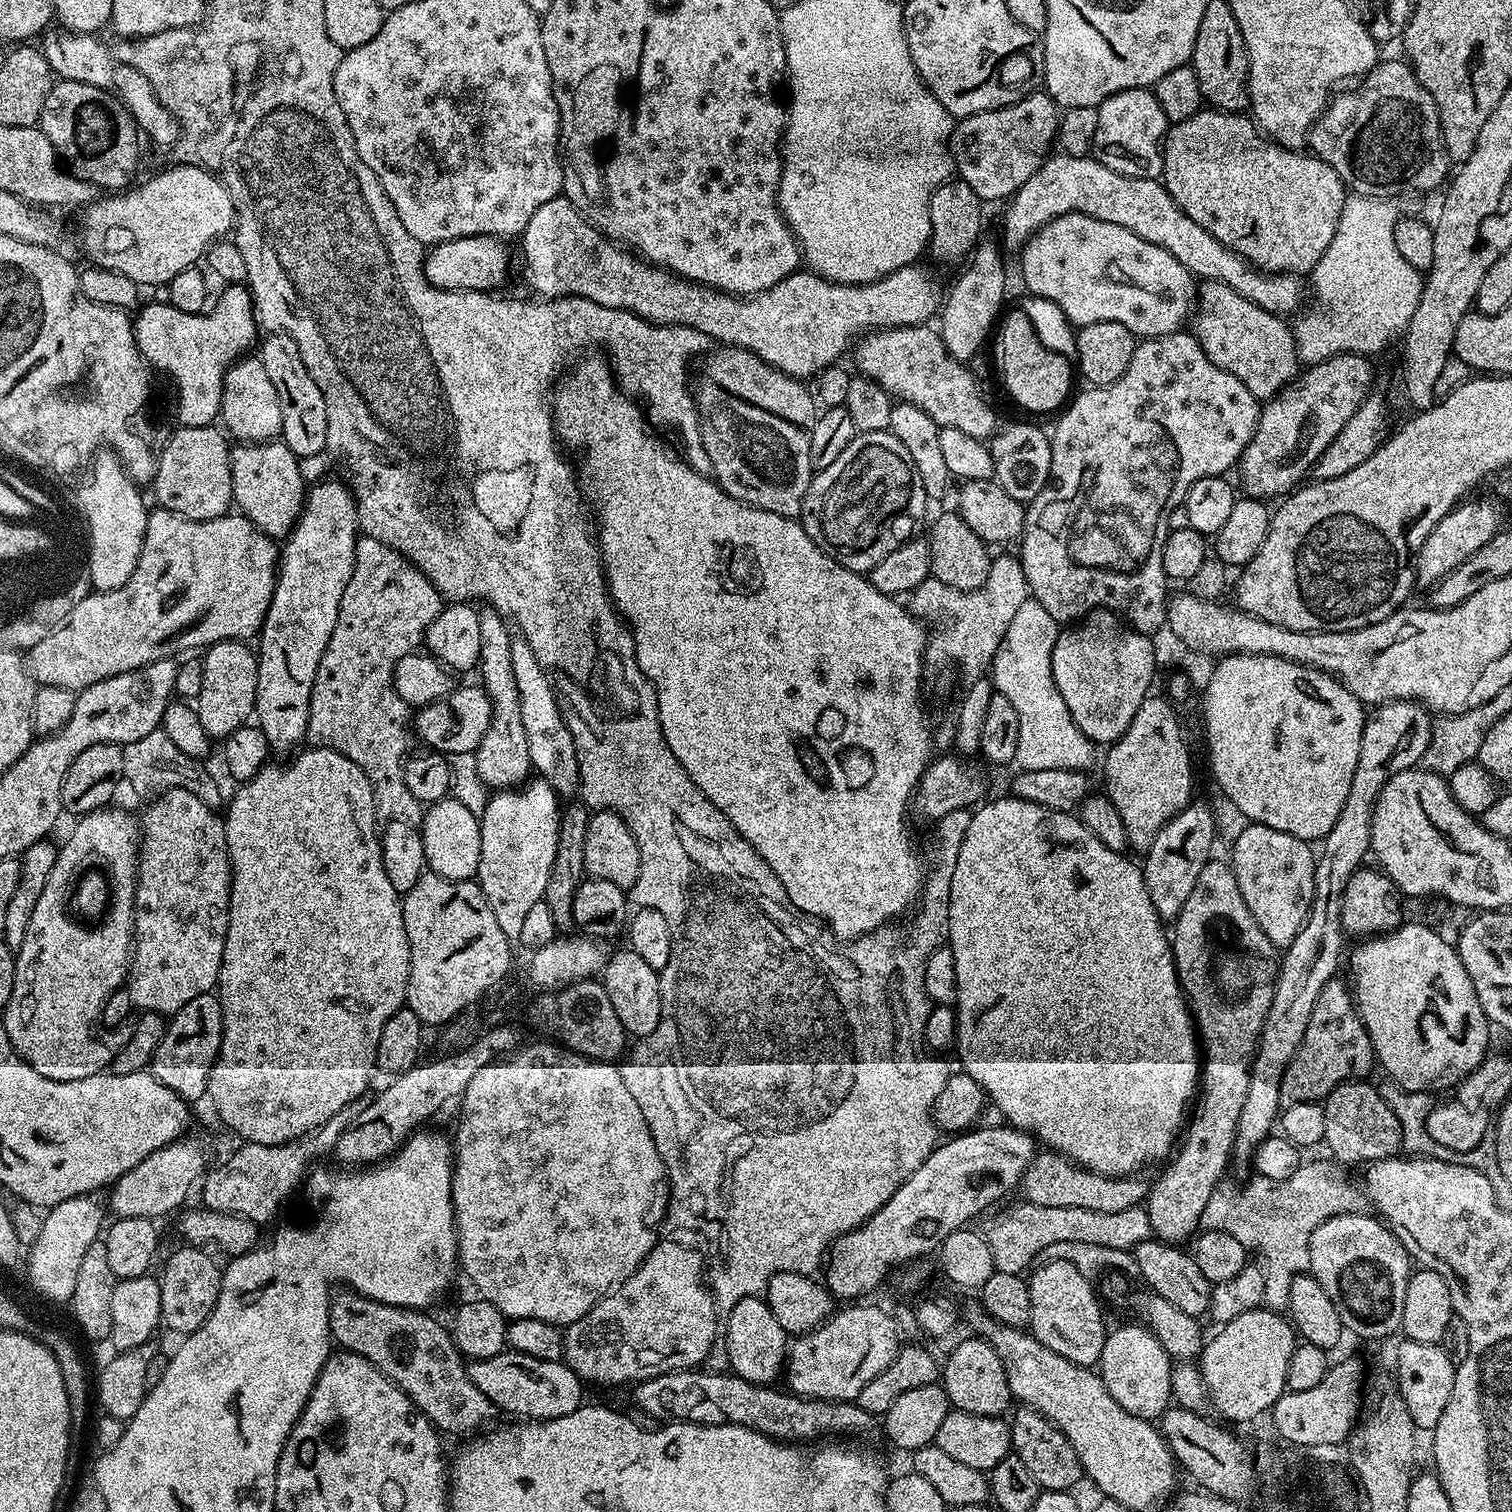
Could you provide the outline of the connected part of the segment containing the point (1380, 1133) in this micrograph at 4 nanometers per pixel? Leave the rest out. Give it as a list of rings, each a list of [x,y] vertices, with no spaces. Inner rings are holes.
[[[1363,1079],[1348,1080],[1339,1084],[1322,1103],[1326,1114],[1326,1134],[1324,1144],[1332,1151],[1336,1160],[1344,1164],[1360,1164],[1367,1166],[1375,1160],[1387,1160],[1401,1151],[1400,1132],[1402,1126],[1390,1110],[1390,1106],[1382,1098],[1379,1087],[1364,1084]]]

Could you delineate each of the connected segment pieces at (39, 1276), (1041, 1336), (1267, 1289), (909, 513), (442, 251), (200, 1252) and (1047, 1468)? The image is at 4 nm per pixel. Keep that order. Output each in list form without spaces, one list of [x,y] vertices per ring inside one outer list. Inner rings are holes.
[[[89,1194],[87,1196],[75,1196],[74,1198],[70,1198],[69,1200],[63,1200],[62,1202],[58,1202],[51,1210],[41,1219],[40,1221],[40,1233],[38,1234],[38,1238],[30,1245],[26,1252],[26,1260],[28,1256],[28,1284],[33,1288],[34,1291],[37,1292],[38,1295],[41,1296],[44,1300],[53,1300],[56,1304],[64,1304],[67,1305],[69,1301],[72,1299],[72,1295],[74,1294],[74,1281],[78,1278],[78,1270],[82,1267],[82,1258],[86,1255],[86,1250],[90,1250],[90,1246],[92,1244],[97,1243],[101,1239],[102,1229],[105,1227],[106,1219],[104,1220],[104,1216],[106,1217],[106,1208],[103,1203],[100,1204],[96,1201],[97,1197],[95,1195]]]
[[[1047,1261],[1040,1266],[1028,1280],[1032,1335],[1042,1346],[1054,1350],[1054,1354],[1062,1354],[1070,1362],[1095,1365],[1102,1354],[1106,1327],[1100,1300],[1092,1289],[1093,1281],[1083,1277],[1070,1262]]]
[[[1308,1162],[1301,1163],[1298,1170],[1294,1170],[1294,1174],[1290,1174],[1290,1178],[1282,1178],[1275,1180],[1274,1178],[1266,1178],[1259,1174],[1253,1175],[1253,1180],[1245,1186],[1241,1192],[1231,1192],[1226,1186],[1220,1186],[1216,1192],[1210,1194],[1210,1202],[1206,1202],[1206,1210],[1202,1210],[1202,1218],[1200,1219],[1200,1228],[1205,1232],[1222,1232],[1230,1234],[1234,1238],[1238,1238],[1238,1242],[1242,1242],[1242,1246],[1246,1250],[1254,1251],[1260,1255],[1258,1259],[1258,1266],[1262,1270],[1262,1278],[1264,1279],[1264,1304],[1273,1310],[1284,1310],[1288,1307],[1288,1299],[1290,1298],[1290,1282],[1294,1282],[1294,1278],[1298,1275],[1308,1272],[1308,1243],[1310,1242],[1310,1234],[1314,1234],[1314,1230],[1322,1222],[1326,1222],[1335,1216],[1350,1216],[1353,1214],[1360,1214],[1365,1211],[1366,1196],[1359,1187],[1356,1188],[1348,1180],[1339,1180],[1332,1172],[1327,1172],[1320,1164],[1308,1164]]]
[[[861,432],[855,436],[850,442],[850,446],[846,446],[846,450],[842,450],[842,454],[838,454],[838,458],[834,458],[834,462],[830,462],[830,466],[819,469],[813,475],[810,482],[810,490],[806,490],[806,498],[804,505],[799,514],[799,521],[803,524],[806,534],[810,534],[810,538],[819,548],[826,554],[830,554],[830,558],[834,558],[842,566],[846,566],[852,572],[861,574],[871,573],[874,566],[878,566],[878,562],[882,562],[882,558],[886,558],[886,554],[894,554],[894,550],[901,548],[907,540],[913,539],[916,523],[924,516],[924,511],[930,507],[930,501],[926,490],[922,490],[922,477],[918,475],[918,466],[914,466],[914,458],[910,458],[910,453],[906,451],[906,446],[902,446],[902,442],[898,442],[898,438],[894,438],[892,432]]]
[[[467,236],[445,240],[424,257],[424,273],[436,288],[451,292],[488,292],[496,290],[508,276],[508,248],[499,236]]]
[[[180,1246],[176,1253],[158,1272],[160,1281],[160,1322],[166,1329],[177,1332],[177,1337],[189,1336],[197,1332],[210,1318],[220,1293],[221,1265],[208,1257],[209,1253],[199,1246]]]
[[[1023,1406],[1017,1409],[1010,1416],[1014,1455],[1020,1459],[1022,1466],[1026,1466],[1026,1470],[1030,1470],[1030,1474],[1034,1474],[1034,1482],[1038,1482],[1041,1489],[1050,1492],[1075,1489],[1075,1484],[1084,1476],[1084,1468],[1078,1462],[1078,1454],[1074,1454],[1074,1446],[1070,1446],[1066,1434],[1062,1434],[1062,1430],[1058,1430],[1041,1412]]]

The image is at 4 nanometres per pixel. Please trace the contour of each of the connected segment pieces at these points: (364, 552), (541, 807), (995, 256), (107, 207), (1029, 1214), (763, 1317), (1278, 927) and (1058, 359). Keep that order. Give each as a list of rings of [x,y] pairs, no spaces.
[[[361,535],[359,539],[357,539],[354,570],[350,574],[350,582],[346,586],[346,590],[342,594],[342,600],[338,606],[338,622],[334,622],[334,634],[330,634],[330,642],[322,654],[320,665],[314,678],[312,697],[310,698],[310,718],[308,719],[308,735],[306,740],[309,745],[318,748],[334,748],[338,754],[350,758],[350,762],[354,762],[371,778],[377,797],[379,797],[381,801],[407,801],[409,799],[408,788],[404,784],[404,777],[402,775],[402,765],[410,752],[410,749],[408,749],[408,728],[404,725],[404,719],[407,718],[409,709],[392,688],[392,668],[408,651],[421,647],[425,630],[433,624],[438,618],[438,614],[445,607],[446,604],[440,592],[413,564],[408,563],[408,559],[401,554],[401,552],[395,552],[390,546],[386,546],[382,542],[378,542],[369,536]]]
[[[532,778],[519,787],[491,795],[480,814],[482,854],[476,880],[486,894],[498,926],[509,940],[519,939],[527,911],[543,899],[557,853],[562,815],[558,803],[560,798],[549,783]]]
[[[977,243],[970,256],[972,265],[957,278],[956,285],[949,290],[948,296],[946,292],[946,299],[938,316],[938,331],[944,339],[944,345],[952,357],[961,362],[971,361],[971,356],[983,346],[984,339],[987,336],[989,339],[1005,307],[1004,295],[1008,292],[1008,272],[1004,269],[1003,258],[1000,257],[1001,249],[984,243]]]
[[[194,165],[165,169],[145,184],[97,198],[83,209],[84,252],[95,267],[122,274],[138,286],[167,286],[174,274],[199,265],[213,243],[233,231],[236,207],[219,176]]]
[[[1019,1202],[1009,1212],[1004,1212],[986,1231],[986,1239],[993,1254],[993,1266],[997,1272],[1020,1274],[1024,1267],[1054,1242],[1090,1242],[1099,1246],[1135,1249],[1149,1239],[1148,1214],[1143,1207],[1122,1210],[1118,1214],[1102,1214],[1081,1208],[1038,1206]]]
[[[746,1297],[726,1313],[726,1320],[728,1329],[723,1329],[722,1343],[728,1351],[728,1368],[751,1384],[775,1385],[786,1368],[790,1337],[778,1326],[778,1318],[770,1314],[767,1299]]]
[[[1251,822],[1243,826],[1232,844],[1232,872],[1238,878],[1238,890],[1242,890],[1250,914],[1254,914],[1254,922],[1262,926],[1266,938],[1277,950],[1283,950],[1298,938],[1298,930],[1302,930],[1308,917],[1314,898],[1317,857],[1309,841],[1270,826]]]
[[[1020,306],[1014,308],[1013,312],[1005,311],[1003,313],[994,332],[996,345],[992,348],[992,356],[996,359],[996,372],[1000,375],[1000,380],[1004,383],[1009,398],[1018,407],[1025,408],[1028,412],[1054,411],[1053,413],[1055,413],[1065,407],[1066,401],[1073,391],[1073,365],[1070,363],[1069,357],[1056,353],[1049,346],[1044,346],[1042,340],[1038,338],[1038,334],[1035,333],[1033,323],[1030,322],[1030,318],[1023,309]]]

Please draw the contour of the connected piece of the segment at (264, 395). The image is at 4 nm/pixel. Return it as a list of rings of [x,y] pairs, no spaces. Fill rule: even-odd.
[[[241,358],[228,367],[224,376],[224,389],[220,403],[219,419],[224,420],[222,428],[233,441],[246,444],[267,444],[275,441],[282,433],[282,406],[278,402],[278,390],[274,390],[274,382],[270,382],[270,374],[266,374],[266,366],[258,358]]]

